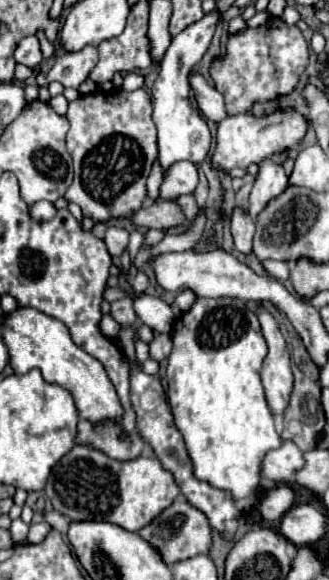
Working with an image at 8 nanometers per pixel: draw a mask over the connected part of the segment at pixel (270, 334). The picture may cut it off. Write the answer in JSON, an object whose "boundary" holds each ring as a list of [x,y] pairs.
{"boundary":[[[258,309],[258,319],[262,325],[264,339],[268,343],[268,355],[262,367],[262,385],[264,385],[266,401],[274,415],[284,415],[292,393],[292,381],[294,381],[290,353],[286,349],[286,341],[274,317],[264,309]]]}

